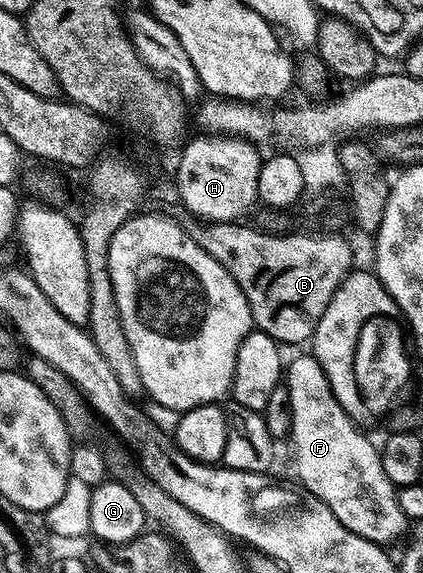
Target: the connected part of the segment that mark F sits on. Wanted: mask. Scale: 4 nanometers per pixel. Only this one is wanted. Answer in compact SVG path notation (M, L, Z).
M311 355L297 357L290 365L288 362L283 384L289 392L293 465L301 480L298 481L300 488L318 497L347 531L355 531L363 539L385 547L388 541L402 534L403 537L407 522L399 508L398 486L387 479L378 446L373 446L366 430L339 407L339 399L335 399L323 367Z

